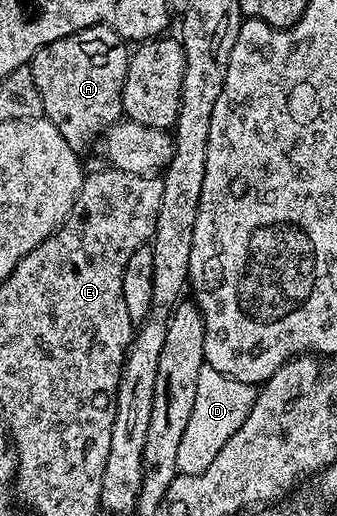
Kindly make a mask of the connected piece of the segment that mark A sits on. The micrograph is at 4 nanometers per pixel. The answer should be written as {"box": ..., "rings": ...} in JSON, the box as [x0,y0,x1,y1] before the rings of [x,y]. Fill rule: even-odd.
{"box":[32,27,129,153],"rings":[[[87,27],[46,45],[32,59],[32,76],[42,97],[44,118],[60,130],[77,153],[84,153],[109,127],[121,122],[122,89],[129,58],[129,44],[114,29]]]}

